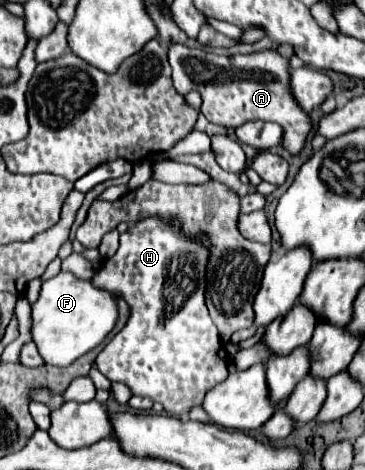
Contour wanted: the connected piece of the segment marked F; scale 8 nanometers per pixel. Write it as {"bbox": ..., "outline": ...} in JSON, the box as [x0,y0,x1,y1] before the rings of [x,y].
{"bbox":[30,273,118,367],"outline":[[[58,273],[44,281],[38,301],[32,303],[30,333],[44,363],[66,367],[102,343],[112,331],[116,319],[118,309],[112,293],[94,287],[90,281],[82,281],[72,273]]]}

